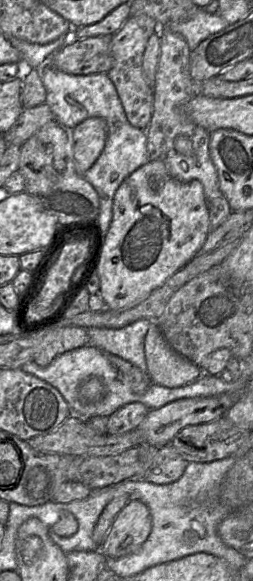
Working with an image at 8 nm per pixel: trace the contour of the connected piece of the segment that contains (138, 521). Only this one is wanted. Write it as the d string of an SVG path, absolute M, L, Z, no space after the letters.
M130 500L116 516L100 551L111 558L133 554L148 539L151 529L152 518L147 505Z

